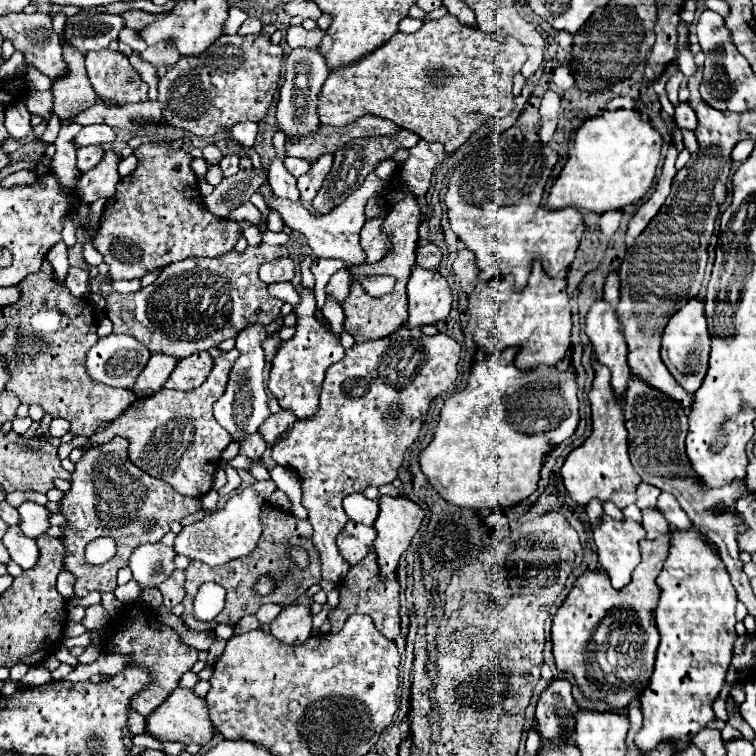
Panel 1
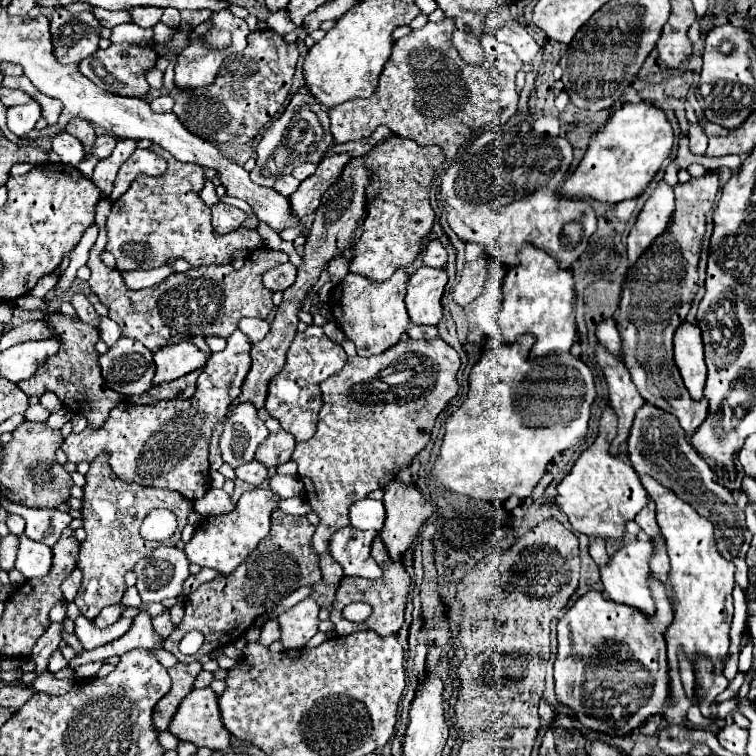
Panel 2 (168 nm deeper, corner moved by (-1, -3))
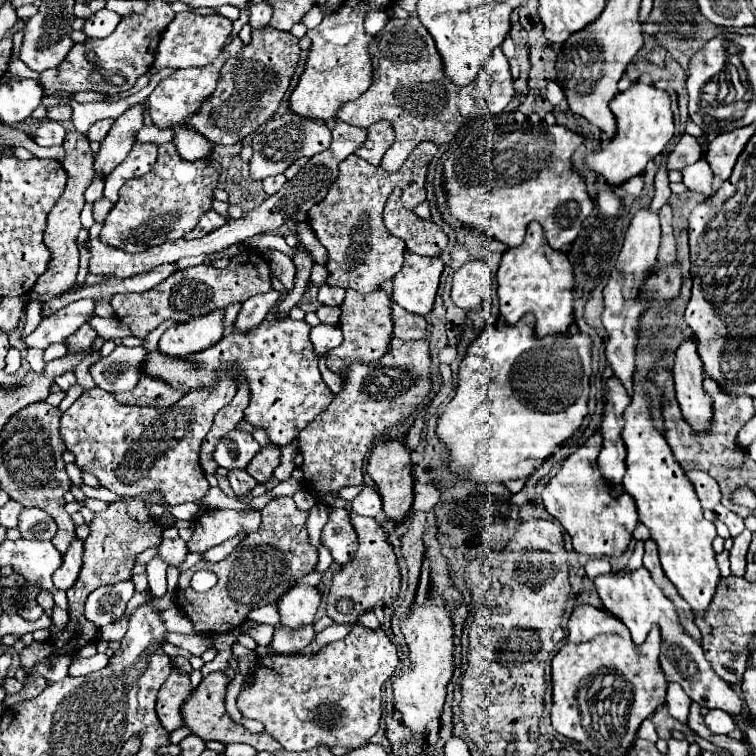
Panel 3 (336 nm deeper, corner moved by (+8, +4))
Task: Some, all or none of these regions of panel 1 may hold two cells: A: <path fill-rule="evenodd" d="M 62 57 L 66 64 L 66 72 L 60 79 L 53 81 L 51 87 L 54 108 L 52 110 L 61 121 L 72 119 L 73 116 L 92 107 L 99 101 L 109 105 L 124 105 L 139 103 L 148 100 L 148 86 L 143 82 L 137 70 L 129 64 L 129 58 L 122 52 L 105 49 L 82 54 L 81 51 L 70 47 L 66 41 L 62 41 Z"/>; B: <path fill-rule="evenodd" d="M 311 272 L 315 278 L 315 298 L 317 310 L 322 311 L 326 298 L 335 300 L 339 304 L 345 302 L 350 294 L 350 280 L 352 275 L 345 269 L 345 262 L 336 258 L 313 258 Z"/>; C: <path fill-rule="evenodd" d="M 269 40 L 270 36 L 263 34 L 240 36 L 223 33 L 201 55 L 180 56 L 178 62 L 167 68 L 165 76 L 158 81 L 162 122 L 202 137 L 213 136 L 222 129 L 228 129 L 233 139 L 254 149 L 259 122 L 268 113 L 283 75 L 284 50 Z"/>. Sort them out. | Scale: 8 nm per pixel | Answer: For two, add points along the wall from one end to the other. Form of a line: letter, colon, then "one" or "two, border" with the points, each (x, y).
A: two, border (84, 55), (85, 74), (98, 98)
B: two, border (344, 268), (339, 269), (328, 280), (324, 288), (324, 293), (327, 296)
C: two, border (258, 123), (247, 119), (234, 123), (228, 129)

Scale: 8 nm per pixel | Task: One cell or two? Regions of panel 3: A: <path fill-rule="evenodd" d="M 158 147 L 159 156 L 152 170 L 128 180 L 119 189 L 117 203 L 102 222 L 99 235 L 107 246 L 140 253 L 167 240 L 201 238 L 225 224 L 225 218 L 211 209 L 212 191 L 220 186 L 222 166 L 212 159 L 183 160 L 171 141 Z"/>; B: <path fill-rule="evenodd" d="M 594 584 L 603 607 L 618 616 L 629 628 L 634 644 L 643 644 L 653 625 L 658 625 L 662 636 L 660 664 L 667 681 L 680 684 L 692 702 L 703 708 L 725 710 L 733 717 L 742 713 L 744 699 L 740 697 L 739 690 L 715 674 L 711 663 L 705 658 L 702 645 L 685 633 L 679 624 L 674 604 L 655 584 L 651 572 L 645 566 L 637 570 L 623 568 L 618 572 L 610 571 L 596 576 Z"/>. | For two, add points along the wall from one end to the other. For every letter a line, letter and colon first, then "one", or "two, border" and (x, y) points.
A: two, border (210, 209), (207, 209), (200, 216), (196, 226), (184, 236)
B: one

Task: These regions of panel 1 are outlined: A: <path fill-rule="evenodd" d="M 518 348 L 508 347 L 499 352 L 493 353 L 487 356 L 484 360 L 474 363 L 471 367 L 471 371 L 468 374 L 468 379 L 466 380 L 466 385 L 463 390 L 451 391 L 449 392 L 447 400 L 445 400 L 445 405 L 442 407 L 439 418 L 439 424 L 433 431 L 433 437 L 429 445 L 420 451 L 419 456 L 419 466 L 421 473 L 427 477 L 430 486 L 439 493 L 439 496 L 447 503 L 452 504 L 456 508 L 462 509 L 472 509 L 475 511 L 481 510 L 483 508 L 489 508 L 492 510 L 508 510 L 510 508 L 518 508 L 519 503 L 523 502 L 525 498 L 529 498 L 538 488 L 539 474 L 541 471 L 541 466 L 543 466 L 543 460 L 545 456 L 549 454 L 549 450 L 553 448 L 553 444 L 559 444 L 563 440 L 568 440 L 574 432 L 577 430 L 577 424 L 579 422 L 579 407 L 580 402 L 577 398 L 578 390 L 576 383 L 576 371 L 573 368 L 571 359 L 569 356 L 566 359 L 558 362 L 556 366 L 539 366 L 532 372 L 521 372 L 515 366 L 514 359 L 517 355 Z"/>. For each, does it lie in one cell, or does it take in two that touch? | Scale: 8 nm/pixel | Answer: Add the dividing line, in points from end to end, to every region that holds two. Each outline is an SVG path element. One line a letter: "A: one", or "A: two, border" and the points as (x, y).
A: one

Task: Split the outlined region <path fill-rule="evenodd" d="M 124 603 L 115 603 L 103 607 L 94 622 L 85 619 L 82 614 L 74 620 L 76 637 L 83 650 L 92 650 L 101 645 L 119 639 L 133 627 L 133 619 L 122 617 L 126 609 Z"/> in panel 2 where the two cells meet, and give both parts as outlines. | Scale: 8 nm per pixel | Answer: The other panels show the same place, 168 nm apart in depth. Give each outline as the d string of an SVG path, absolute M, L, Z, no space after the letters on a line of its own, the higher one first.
M115 603L103 607L96 619L94 619L94 626L99 627L100 629L105 629L106 627L109 627L109 625L116 623L118 619L121 619L122 612L126 607L127 606L124 605L124 603Z
M80 614L74 620L74 625L74 634L78 637L83 650L92 650L122 637L133 627L133 619L121 617L116 623L109 625L105 629L100 629L94 626L94 622L90 622Z

